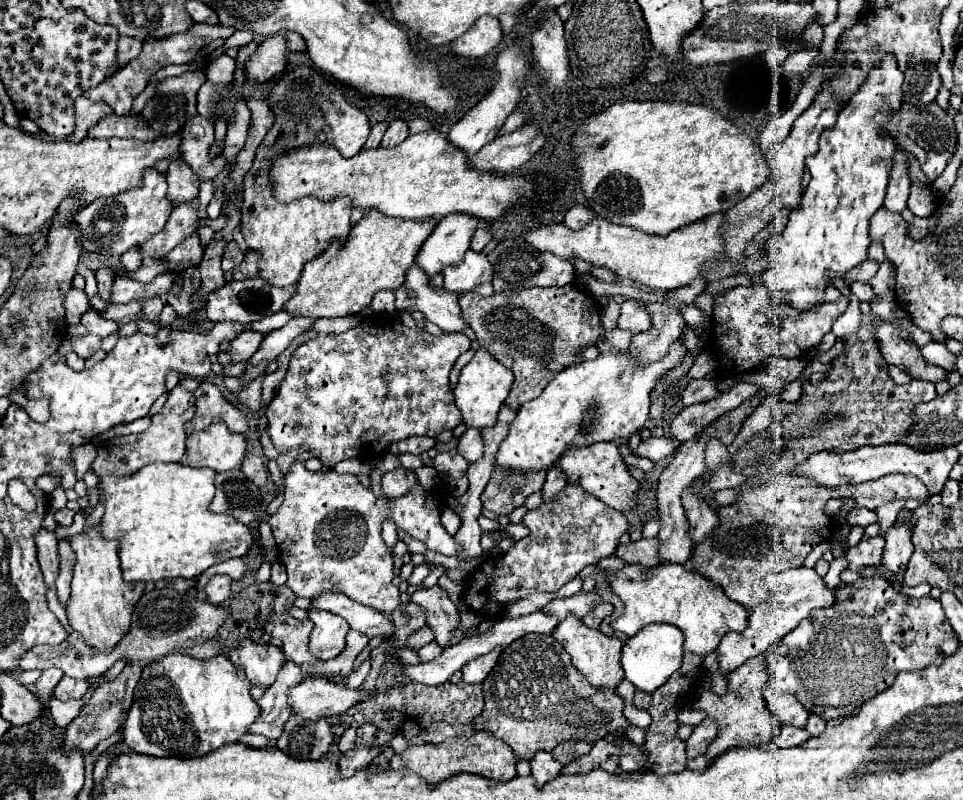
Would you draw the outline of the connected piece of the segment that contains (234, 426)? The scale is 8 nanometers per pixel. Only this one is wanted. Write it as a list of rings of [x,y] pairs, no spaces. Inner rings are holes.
[[[203,381],[199,385],[199,389],[195,391],[195,399],[197,399],[197,411],[195,411],[193,419],[185,425],[187,433],[201,431],[215,421],[227,423],[227,427],[235,433],[249,431],[247,417],[237,407],[233,407],[229,401],[225,401],[225,397],[221,395],[221,391],[217,389],[215,383]]]

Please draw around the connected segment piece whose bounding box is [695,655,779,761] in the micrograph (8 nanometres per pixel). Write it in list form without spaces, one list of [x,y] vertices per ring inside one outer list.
[[[759,655],[759,657],[749,659],[745,665],[737,667],[733,673],[727,675],[727,693],[725,695],[717,695],[713,691],[703,691],[699,695],[699,699],[696,699],[695,705],[699,709],[703,709],[707,716],[713,717],[719,727],[717,737],[705,751],[705,757],[709,761],[733,747],[761,745],[761,743],[769,743],[773,739],[779,723],[769,713],[769,707],[765,705],[765,699],[761,695],[761,689],[767,685],[767,681],[769,681],[769,675],[767,675],[765,655]]]

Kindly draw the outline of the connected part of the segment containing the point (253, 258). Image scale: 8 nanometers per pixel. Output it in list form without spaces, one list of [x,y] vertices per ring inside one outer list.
[[[247,251],[247,253],[245,253],[245,259],[243,259],[235,269],[231,269],[231,279],[243,281],[243,279],[257,277],[257,261],[259,261],[257,257],[259,257],[257,253]]]

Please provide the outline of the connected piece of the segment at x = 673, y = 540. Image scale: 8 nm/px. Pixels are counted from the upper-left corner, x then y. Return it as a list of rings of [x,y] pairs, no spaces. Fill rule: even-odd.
[[[693,437],[691,441],[683,443],[673,459],[669,461],[667,469],[661,473],[659,477],[659,485],[657,485],[657,501],[659,501],[659,515],[661,515],[661,531],[657,535],[657,539],[661,541],[661,563],[677,563],[677,565],[685,565],[691,557],[691,549],[693,543],[689,541],[689,521],[683,513],[681,507],[681,493],[685,487],[689,487],[695,479],[703,477],[705,469],[705,445],[707,445],[709,437]]]

